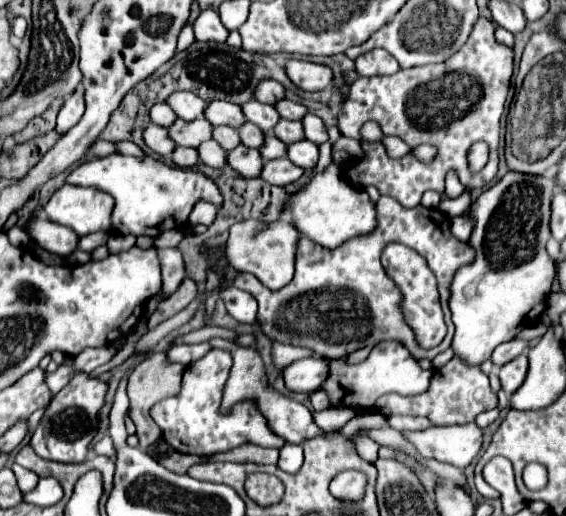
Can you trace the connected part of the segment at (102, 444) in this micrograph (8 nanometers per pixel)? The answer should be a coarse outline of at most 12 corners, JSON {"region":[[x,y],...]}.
{"region":[[110,436],[96,444],[96,454],[116,462],[116,448]]}

